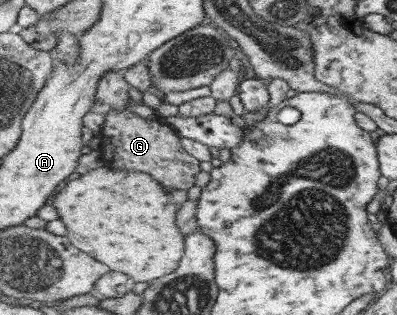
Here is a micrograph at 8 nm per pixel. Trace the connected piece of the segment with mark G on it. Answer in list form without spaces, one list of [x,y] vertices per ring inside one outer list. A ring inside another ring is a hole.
[[[129,107],[125,110],[109,109],[105,114],[101,135],[109,139],[109,145],[105,145],[107,156],[102,152],[102,147],[99,149],[105,165],[147,173],[163,187],[167,187],[167,191],[186,191],[196,185],[196,176],[201,172],[201,161],[181,147],[181,135],[166,121],[144,119],[132,113]]]

